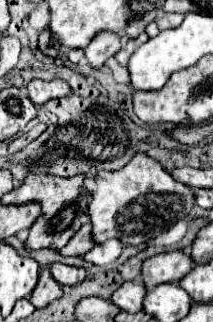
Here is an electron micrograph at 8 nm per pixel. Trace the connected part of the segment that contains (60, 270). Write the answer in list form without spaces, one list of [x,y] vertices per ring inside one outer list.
[[[53,263],[51,271],[55,275],[55,281],[59,281],[61,285],[79,285],[87,277],[87,269],[71,267],[63,263]]]

